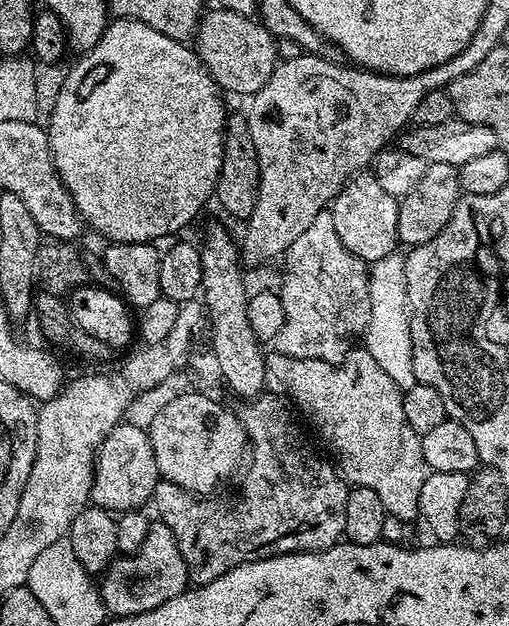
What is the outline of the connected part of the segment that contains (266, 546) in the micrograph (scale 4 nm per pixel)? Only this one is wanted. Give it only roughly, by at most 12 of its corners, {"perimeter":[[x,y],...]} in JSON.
{"perimeter":[[273,393],[244,406],[234,503],[161,481],[151,500],[197,585],[326,551],[350,484]]}

